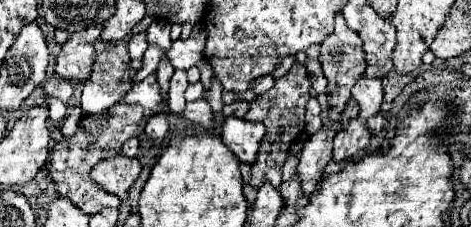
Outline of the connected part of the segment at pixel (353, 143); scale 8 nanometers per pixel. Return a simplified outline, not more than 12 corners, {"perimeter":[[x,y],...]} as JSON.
{"perimeter":[[361,117],[333,139],[333,159],[349,161],[369,145]]}

